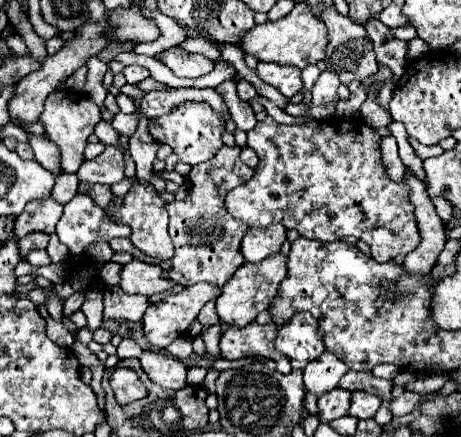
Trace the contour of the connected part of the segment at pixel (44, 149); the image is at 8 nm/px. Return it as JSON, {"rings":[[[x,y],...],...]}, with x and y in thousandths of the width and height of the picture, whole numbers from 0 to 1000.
{"rings":[[[87,279],[65,284],[65,288],[52,288],[52,297],[61,297],[61,302],[69,307],[65,334],[69,334],[74,352],[78,352],[78,366],[82,366],[100,389],[108,389],[108,394],[117,394],[117,398],[130,398],[130,394],[134,394],[134,384],[130,384],[130,339],[126,339],[117,325],[108,325],[108,320],[95,316],[100,302],[95,302],[91,284],[87,284]]]}

